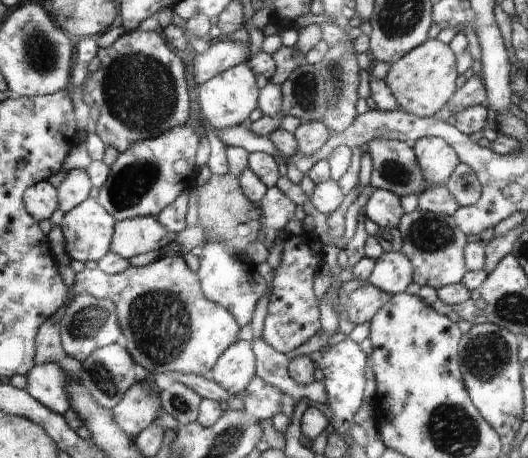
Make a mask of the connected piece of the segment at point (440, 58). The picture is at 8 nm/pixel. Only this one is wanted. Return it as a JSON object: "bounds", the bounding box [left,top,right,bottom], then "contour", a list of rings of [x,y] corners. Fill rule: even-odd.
{"bounds":[385,39,458,117],"contour":[[[437,39],[423,42],[401,60],[391,64],[385,82],[391,89],[399,110],[418,117],[433,117],[457,90],[458,57],[448,44]]]}

